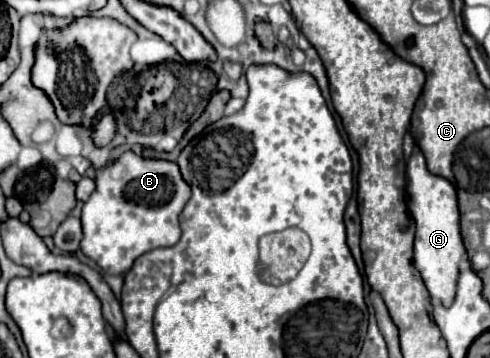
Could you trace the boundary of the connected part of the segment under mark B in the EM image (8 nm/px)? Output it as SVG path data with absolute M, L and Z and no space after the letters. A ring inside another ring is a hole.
M125 151L117 161L103 167L95 175L95 191L85 201L81 209L81 225L83 225L83 241L81 251L89 259L93 259L105 273L111 275L125 275L131 269L133 261L143 253L157 249L157 247L171 247L179 241L179 213L183 211L185 203L191 197L191 187L183 181L179 165L173 161L163 159L145 159L135 155L133 151Z

